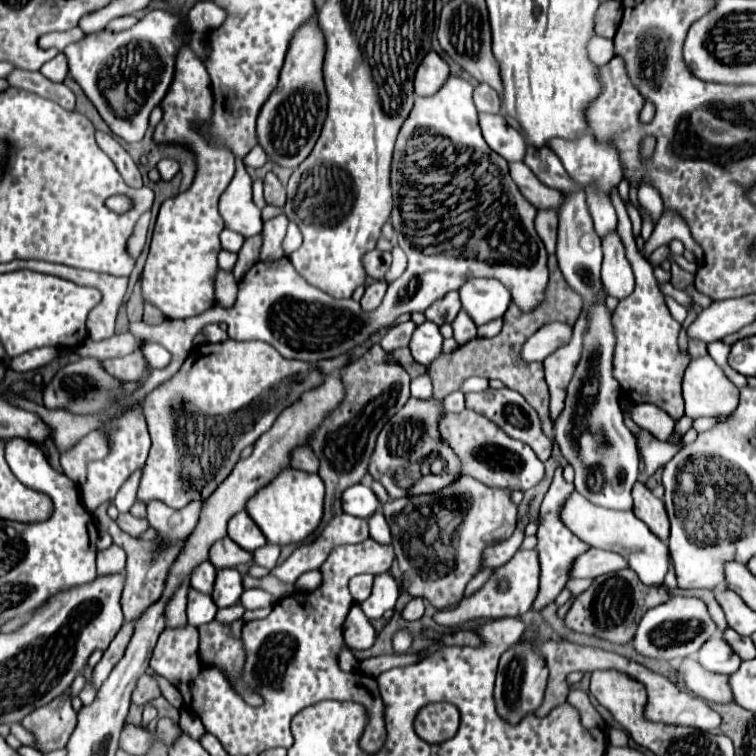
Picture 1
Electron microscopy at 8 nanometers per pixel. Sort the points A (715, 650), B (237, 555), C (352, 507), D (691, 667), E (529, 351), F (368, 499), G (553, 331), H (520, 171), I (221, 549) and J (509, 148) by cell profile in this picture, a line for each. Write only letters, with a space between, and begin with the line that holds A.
A
B I
C F
D
E G
H
J

